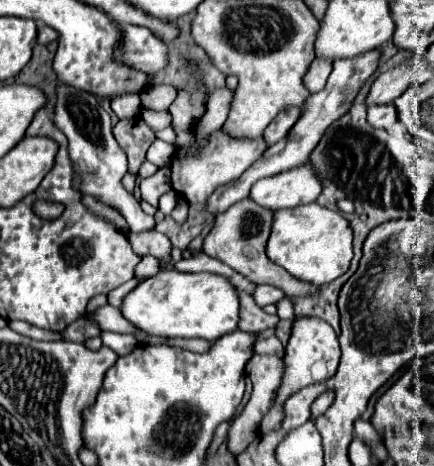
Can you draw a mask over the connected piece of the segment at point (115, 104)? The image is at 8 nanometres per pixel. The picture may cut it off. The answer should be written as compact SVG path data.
M124 94L113 98L110 105L119 119L132 118L139 114L141 100L139 94Z

